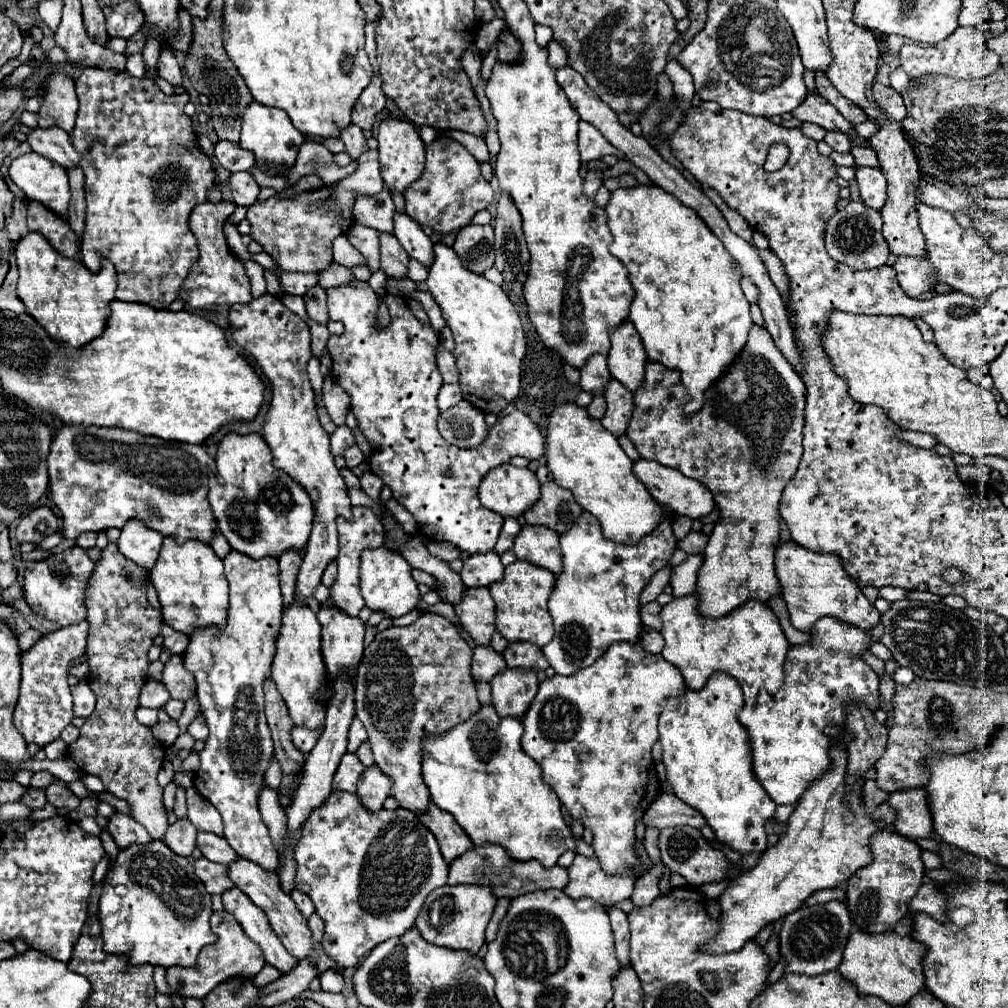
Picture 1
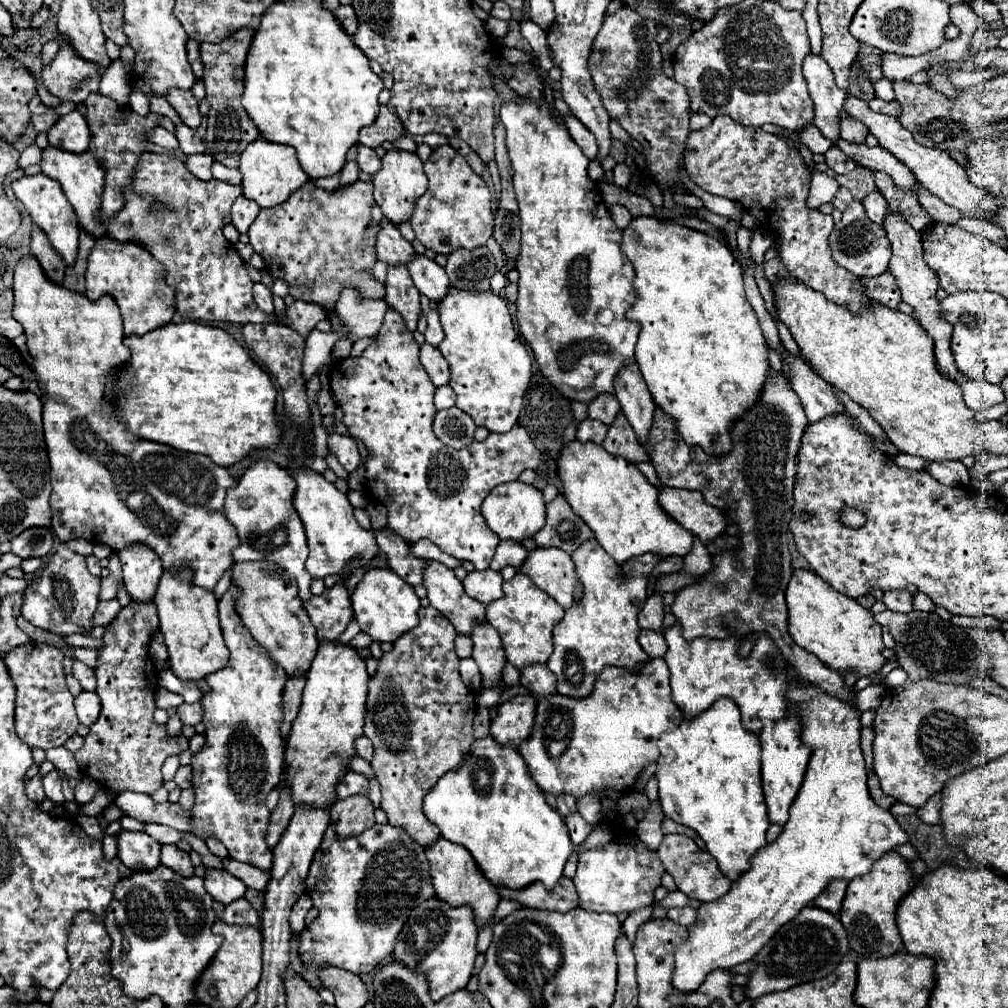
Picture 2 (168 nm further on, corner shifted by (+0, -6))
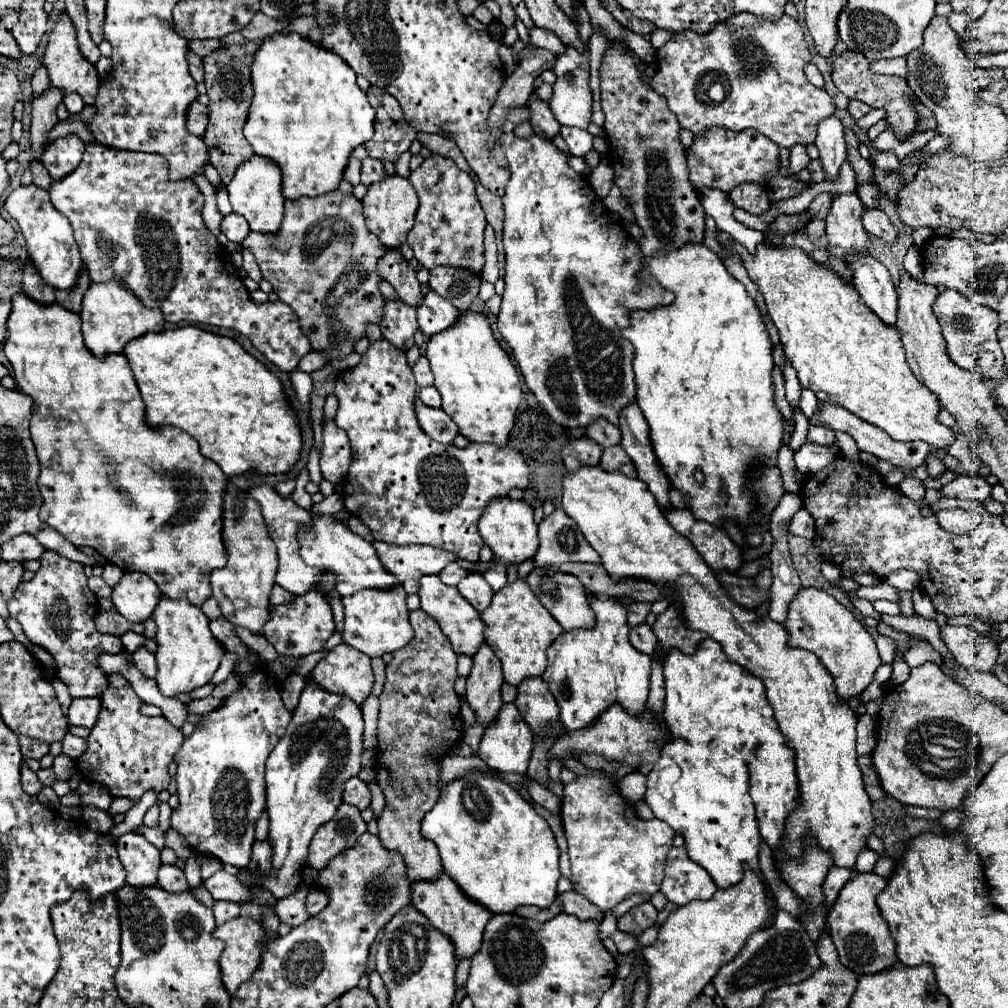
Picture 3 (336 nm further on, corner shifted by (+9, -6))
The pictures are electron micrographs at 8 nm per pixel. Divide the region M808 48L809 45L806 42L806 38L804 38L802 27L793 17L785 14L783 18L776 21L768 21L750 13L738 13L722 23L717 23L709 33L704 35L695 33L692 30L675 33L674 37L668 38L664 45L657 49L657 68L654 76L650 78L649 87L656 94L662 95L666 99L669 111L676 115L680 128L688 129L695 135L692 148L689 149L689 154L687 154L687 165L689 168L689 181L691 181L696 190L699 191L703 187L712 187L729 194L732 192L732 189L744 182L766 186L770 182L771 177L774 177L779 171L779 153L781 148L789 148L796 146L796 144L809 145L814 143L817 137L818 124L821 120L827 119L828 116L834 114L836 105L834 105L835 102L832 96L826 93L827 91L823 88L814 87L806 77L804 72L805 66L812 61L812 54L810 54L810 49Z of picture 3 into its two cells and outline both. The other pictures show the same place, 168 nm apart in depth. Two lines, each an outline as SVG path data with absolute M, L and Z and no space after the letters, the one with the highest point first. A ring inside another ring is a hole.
M738 13L717 23L704 35L686 30L668 38L657 49L657 68L649 87L666 99L680 128L688 129L695 136L713 128L736 133L751 129L768 137L780 148L809 145L816 140L818 124L834 114L836 105L827 91L814 87L806 77L805 66L812 61L808 48L802 27L793 17L785 14L776 21L768 21L750 13Z
M724 128L707 130L705 134L695 136L687 154L689 181L698 191L703 187L712 187L725 191L726 194L744 182L766 186L779 171L780 149L768 137L751 129L740 133Z

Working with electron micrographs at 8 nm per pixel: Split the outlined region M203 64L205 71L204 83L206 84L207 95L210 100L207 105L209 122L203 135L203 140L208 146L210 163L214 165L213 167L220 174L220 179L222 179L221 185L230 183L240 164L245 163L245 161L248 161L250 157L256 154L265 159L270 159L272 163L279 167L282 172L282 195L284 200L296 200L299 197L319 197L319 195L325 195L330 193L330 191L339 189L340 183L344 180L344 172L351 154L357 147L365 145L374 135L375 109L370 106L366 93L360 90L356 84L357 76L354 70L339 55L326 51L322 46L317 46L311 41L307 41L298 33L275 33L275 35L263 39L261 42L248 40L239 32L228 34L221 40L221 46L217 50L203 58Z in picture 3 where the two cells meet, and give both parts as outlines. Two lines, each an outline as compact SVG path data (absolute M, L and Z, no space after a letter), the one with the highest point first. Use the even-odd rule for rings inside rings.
M239 32L226 35L221 40L221 46L217 50L203 58L205 80L204 83L207 87L207 95L209 97L209 122L206 128L206 132L203 135L204 143L208 146L208 154L210 163L214 165L220 179L222 179L221 185L226 185L232 181L232 178L236 174L241 163L248 161L250 157L253 157L254 150L252 146L248 144L248 140L244 138L243 127L248 120L249 107L252 104L253 98L253 86L251 77L251 66L255 59L258 48L260 48L261 42L251 41L242 36Z
M280 32L261 41L251 66L251 77L253 98L243 127L244 138L252 146L254 154L270 159L279 167L283 199L319 197L338 190L351 154L374 135L375 109L356 84L354 70L339 55L307 41L298 33Z

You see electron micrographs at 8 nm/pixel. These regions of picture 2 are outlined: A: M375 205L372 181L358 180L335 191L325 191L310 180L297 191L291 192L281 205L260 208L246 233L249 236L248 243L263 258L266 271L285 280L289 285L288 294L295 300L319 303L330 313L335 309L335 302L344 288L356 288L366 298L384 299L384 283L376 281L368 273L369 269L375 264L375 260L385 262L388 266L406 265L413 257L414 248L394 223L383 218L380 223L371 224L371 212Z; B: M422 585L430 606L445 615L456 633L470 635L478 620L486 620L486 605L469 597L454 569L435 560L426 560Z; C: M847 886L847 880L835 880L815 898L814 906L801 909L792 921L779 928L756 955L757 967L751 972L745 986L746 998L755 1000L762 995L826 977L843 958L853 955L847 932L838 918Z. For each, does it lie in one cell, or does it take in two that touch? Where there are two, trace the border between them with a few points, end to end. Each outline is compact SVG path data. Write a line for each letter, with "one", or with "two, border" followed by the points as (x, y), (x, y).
A: two, border (379, 223), (374, 242), (377, 259)
B: one
C: two, border (814, 906), (824, 908), (837, 916)

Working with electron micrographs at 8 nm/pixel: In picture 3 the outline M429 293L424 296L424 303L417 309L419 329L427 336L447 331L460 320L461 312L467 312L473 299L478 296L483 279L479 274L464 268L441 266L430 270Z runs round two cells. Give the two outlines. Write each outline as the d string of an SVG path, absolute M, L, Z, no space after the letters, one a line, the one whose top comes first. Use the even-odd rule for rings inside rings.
M441 266L430 270L428 285L431 291L444 297L460 312L467 312L478 296L483 279L464 268Z
M431 290L417 309L419 329L430 337L453 327L460 320L460 315L460 310L456 310L452 303Z

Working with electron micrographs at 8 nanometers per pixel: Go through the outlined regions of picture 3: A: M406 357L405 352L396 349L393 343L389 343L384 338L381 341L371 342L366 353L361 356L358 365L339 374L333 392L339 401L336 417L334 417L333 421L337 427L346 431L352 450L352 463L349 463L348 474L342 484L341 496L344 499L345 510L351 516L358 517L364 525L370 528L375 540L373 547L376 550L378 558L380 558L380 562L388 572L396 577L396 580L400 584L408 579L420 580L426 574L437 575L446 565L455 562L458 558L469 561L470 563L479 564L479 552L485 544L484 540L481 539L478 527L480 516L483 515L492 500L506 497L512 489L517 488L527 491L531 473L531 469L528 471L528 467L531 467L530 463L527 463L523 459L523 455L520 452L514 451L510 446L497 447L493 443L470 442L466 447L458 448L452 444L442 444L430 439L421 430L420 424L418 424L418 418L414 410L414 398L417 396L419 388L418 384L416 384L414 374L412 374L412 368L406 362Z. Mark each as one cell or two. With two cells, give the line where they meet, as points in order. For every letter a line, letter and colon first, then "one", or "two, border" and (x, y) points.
A: two, border (375, 541), (382, 540), (398, 545), (426, 544), (437, 546), (451, 550), (459, 557)

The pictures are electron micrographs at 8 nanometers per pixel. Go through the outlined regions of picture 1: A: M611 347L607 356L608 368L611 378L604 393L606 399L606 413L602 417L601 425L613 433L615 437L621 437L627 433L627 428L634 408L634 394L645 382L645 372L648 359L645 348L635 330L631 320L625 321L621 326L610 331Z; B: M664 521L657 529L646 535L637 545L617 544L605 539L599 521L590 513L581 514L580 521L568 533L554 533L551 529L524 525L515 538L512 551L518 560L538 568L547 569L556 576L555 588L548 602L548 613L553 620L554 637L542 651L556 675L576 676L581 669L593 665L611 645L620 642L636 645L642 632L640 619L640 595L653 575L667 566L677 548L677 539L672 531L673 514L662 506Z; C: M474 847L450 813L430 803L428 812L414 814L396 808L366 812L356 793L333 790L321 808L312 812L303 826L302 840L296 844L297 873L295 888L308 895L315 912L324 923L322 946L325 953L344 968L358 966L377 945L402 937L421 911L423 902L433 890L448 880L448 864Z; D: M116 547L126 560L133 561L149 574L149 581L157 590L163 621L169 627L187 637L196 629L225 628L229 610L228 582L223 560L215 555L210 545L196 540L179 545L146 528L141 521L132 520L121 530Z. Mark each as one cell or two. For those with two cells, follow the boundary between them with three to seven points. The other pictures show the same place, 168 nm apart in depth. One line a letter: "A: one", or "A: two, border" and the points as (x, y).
A: two, border (611, 378), (613, 377), (618, 380), (633, 394)
B: two, border (560, 535), (562, 568), (557, 576)
C: two, border (417, 815), (416, 818), (434, 837), (440, 855), (447, 864)
D: two, border (164, 539), (155, 564), (148, 573)

